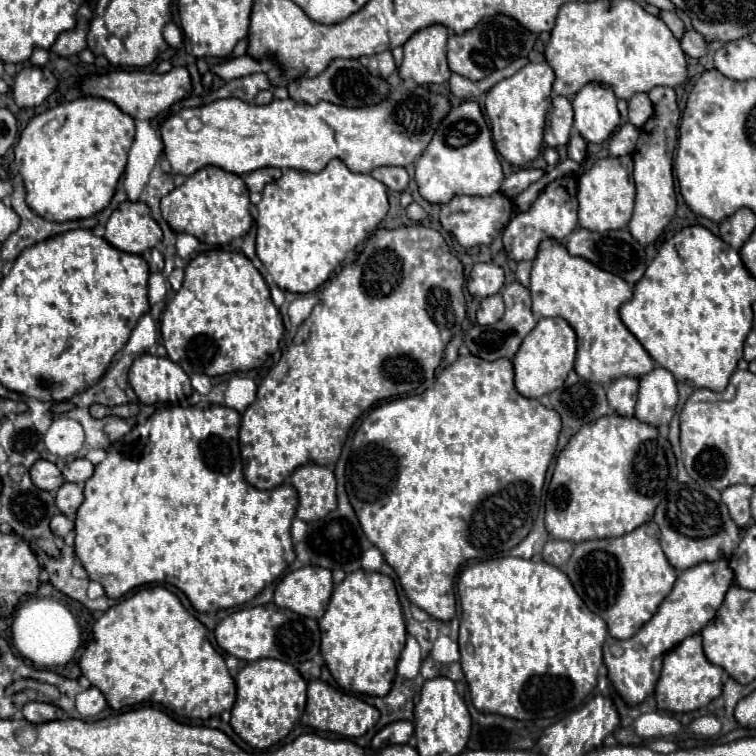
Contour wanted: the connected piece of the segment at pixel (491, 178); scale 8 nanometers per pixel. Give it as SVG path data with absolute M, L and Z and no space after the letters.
M467 100L451 108L441 120L429 146L415 162L415 180L421 196L433 204L445 204L453 194L489 196L501 188L503 168L477 102Z

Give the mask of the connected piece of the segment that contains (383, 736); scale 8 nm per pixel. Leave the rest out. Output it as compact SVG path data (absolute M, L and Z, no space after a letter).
M397 720L387 724L373 736L371 748L381 748L387 744L407 744L411 736L413 736L413 724L409 720Z

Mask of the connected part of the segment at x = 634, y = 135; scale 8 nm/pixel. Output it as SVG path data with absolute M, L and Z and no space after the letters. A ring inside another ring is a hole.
M631 122L623 124L611 136L611 140L609 140L609 154L611 156L627 156L627 154L633 154L637 138L639 138L639 130Z

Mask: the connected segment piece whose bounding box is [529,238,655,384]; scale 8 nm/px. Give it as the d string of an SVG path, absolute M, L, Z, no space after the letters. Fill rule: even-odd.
M547 238L541 242L539 252L533 260L533 270L531 270L531 298L533 298L533 314L537 318L549 318L549 316L559 316L565 318L571 328L577 332L577 360L575 360L575 372L581 378L607 384L617 376L643 376L655 368L653 358L645 352L645 348L639 344L639 340L625 328L625 324L619 318L619 308L621 304L629 302L633 298L633 290L623 278L617 278L615 274L609 274L607 270L601 270L599 266L593 266L593 262L585 258L571 256L561 242L555 238Z

